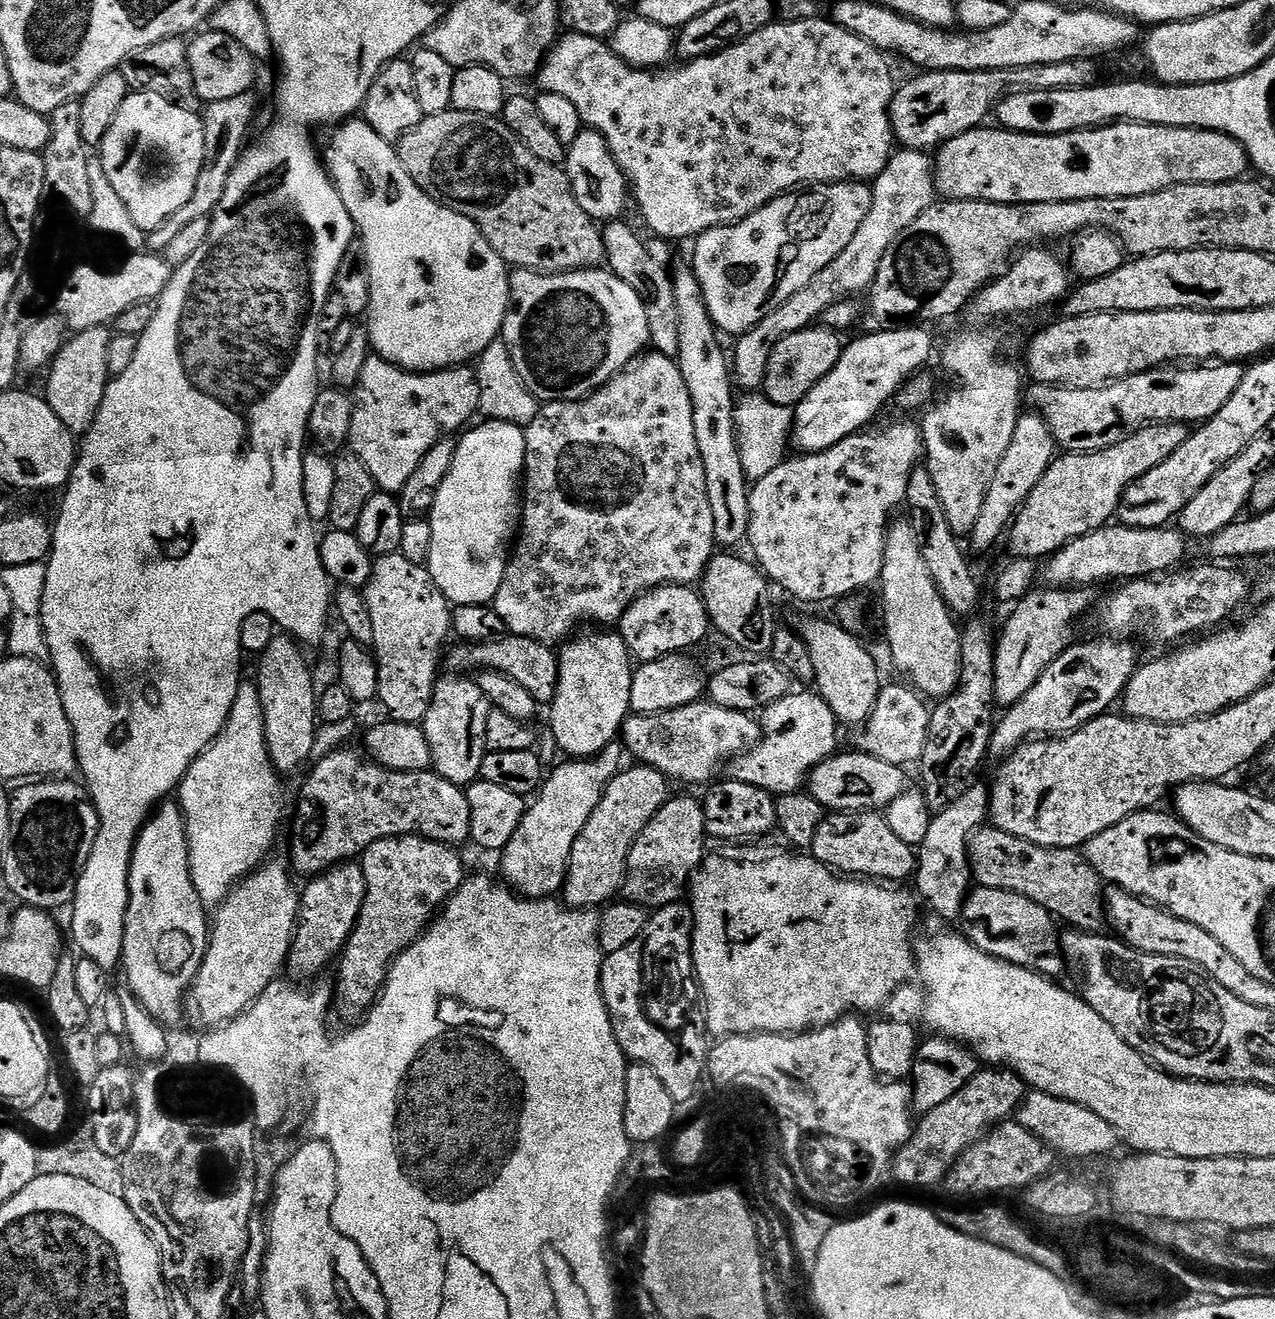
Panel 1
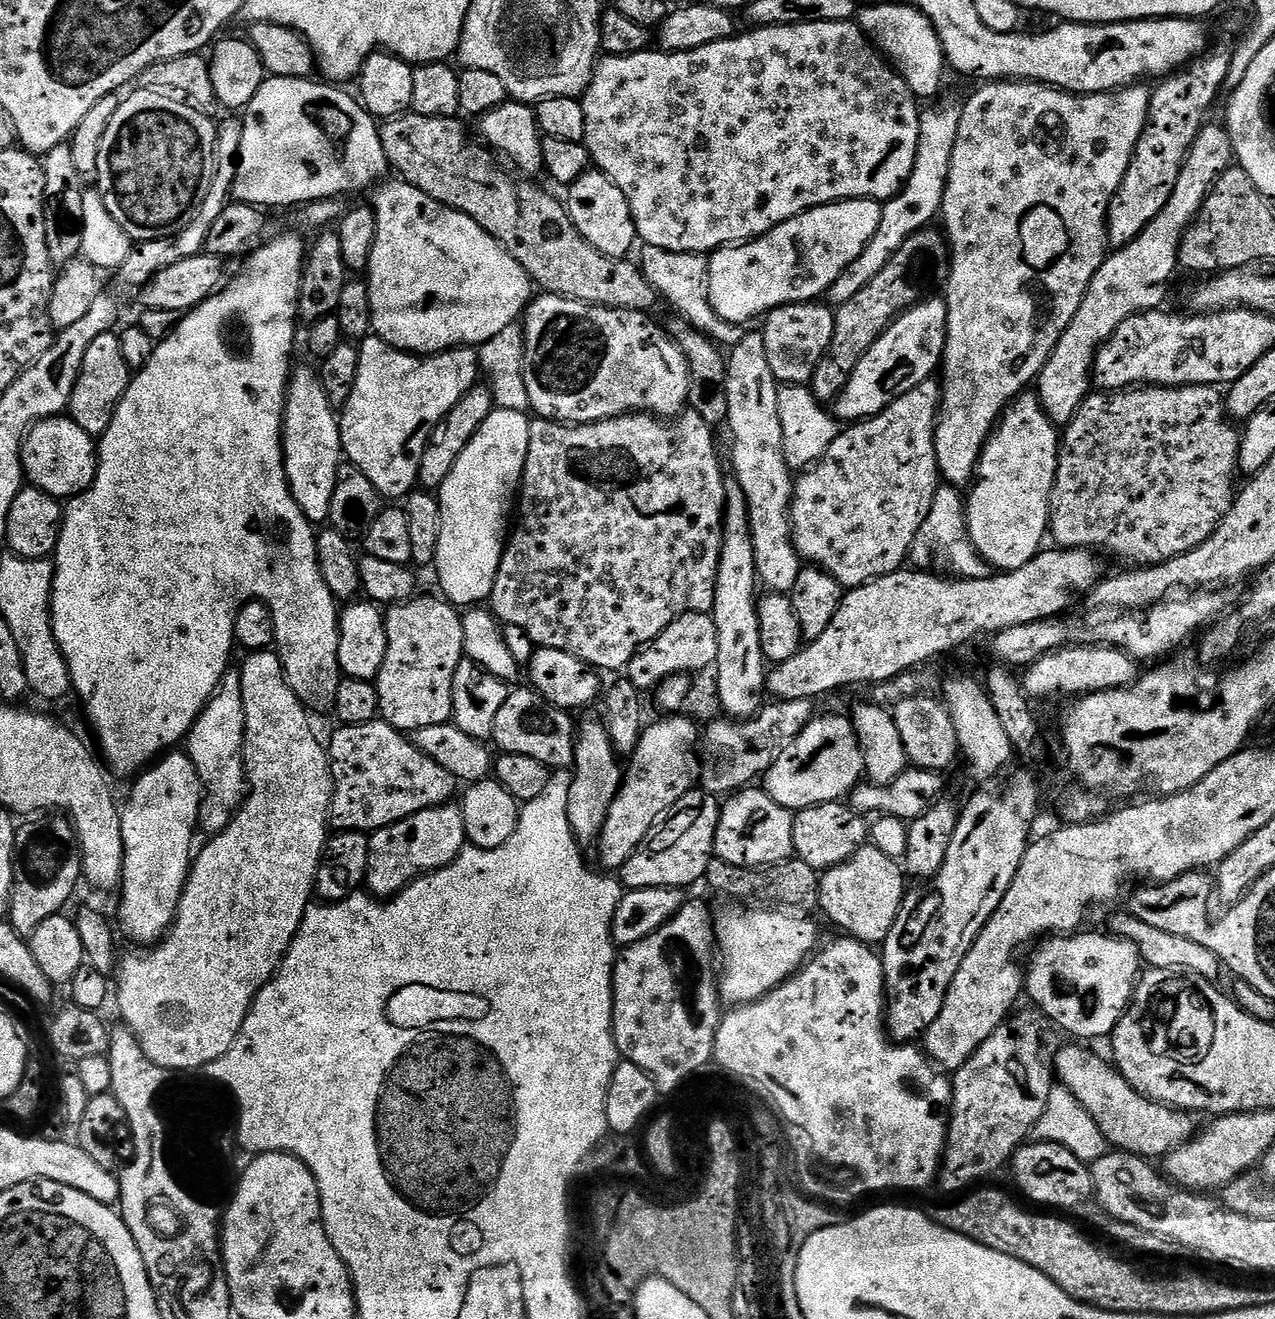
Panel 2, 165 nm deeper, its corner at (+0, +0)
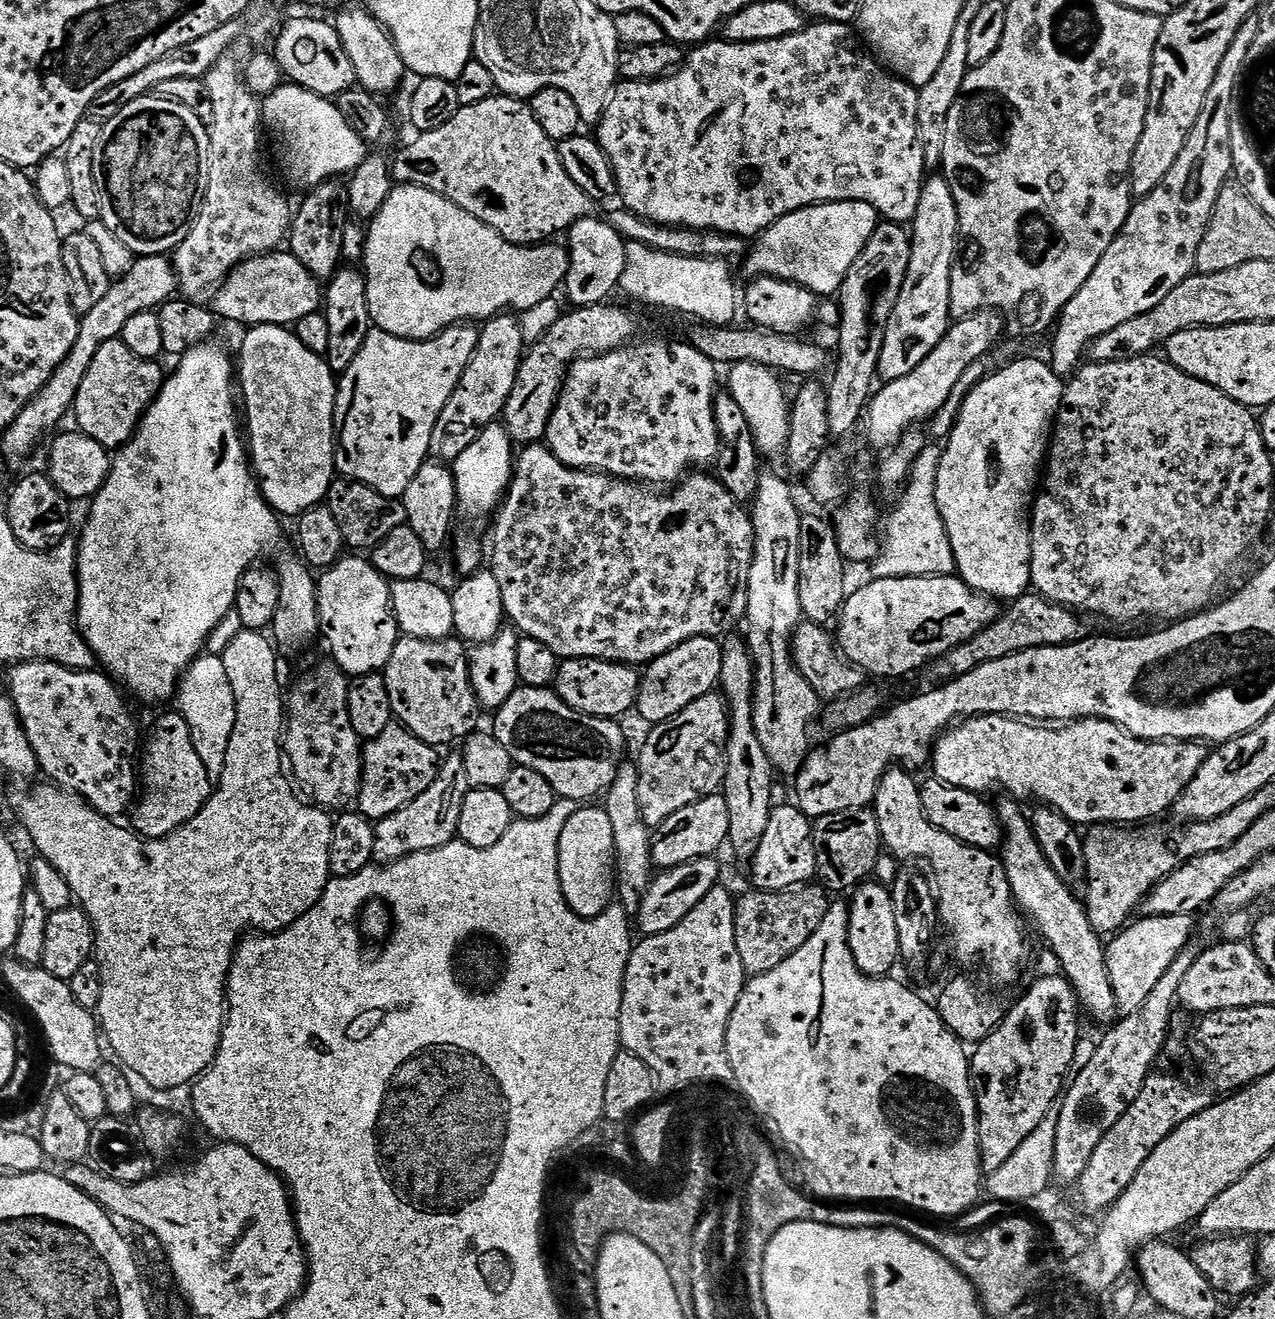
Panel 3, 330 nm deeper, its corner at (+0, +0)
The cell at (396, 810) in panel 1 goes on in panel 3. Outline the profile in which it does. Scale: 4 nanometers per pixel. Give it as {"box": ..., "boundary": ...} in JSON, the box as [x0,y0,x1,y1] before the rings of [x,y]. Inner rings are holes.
{"box":[358,722,442,822],"boundary":[[[394,722],[378,734],[378,738],[367,741],[363,745],[364,769],[360,783],[358,810],[369,820],[375,822],[402,810],[422,790],[430,790],[430,782],[438,774],[442,756],[433,745],[422,742],[414,733],[409,732],[403,724]]]}

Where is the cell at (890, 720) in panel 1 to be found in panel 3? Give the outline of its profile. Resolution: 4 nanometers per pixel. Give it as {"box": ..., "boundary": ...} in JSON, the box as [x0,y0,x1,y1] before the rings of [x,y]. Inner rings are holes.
{"box":[930,716,1209,826],"boundary":[[[974,716],[965,719],[959,726],[952,726],[940,732],[934,743],[934,755],[930,760],[931,775],[937,780],[946,782],[950,786],[958,786],[962,790],[970,790],[981,794],[989,794],[995,788],[1005,788],[1007,795],[1013,800],[1026,802],[1036,800],[1037,805],[1057,808],[1071,824],[1077,826],[1095,826],[1097,824],[1115,824],[1117,826],[1136,826],[1141,822],[1152,822],[1155,816],[1160,816],[1164,811],[1171,809],[1176,799],[1184,793],[1186,786],[1198,774],[1202,762],[1208,757],[1209,749],[1203,743],[1191,740],[1140,740],[1132,736],[1124,728],[1119,728],[1109,720],[1099,720],[1085,716],[1083,720],[1070,720],[1057,723],[1055,726],[1041,726],[1036,722],[1029,722],[1024,718],[1015,716]]]}

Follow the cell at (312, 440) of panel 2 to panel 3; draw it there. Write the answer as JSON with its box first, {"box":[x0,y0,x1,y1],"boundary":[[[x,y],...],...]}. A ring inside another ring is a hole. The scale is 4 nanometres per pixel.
{"box":[238,324,338,518],"boundary":[[[258,324],[249,327],[245,332],[248,333],[245,334],[244,341],[240,344],[240,360],[238,356],[238,396],[242,401],[242,420],[246,425],[246,443],[252,461],[252,471],[256,473],[256,478],[260,482],[260,493],[264,496],[265,502],[281,517],[299,518],[306,510],[319,508],[327,501],[332,481],[338,476],[336,471],[338,445],[336,443],[336,423],[334,422],[338,376],[337,373],[330,370],[330,366],[325,362],[323,356],[314,354],[314,350],[306,350],[306,346],[302,346],[302,342],[291,327],[283,324]]]}

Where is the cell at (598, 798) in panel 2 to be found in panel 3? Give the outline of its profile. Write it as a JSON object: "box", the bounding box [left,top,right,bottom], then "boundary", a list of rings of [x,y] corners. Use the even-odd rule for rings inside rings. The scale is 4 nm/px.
{"box":[558,807,616,920],"boundary":[[[577,807],[576,813],[568,819],[562,830],[558,874],[563,896],[567,905],[579,917],[592,920],[602,914],[613,903],[615,897],[616,851],[614,850],[614,829],[610,827],[607,807]]]}

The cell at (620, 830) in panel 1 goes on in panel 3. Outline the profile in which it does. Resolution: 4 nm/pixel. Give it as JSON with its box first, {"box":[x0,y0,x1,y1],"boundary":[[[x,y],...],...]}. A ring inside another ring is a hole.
{"box":[638,694,728,813],"boundary":[[[709,694],[698,698],[690,702],[686,710],[682,710],[666,722],[655,725],[649,732],[652,733],[645,738],[644,745],[640,748],[640,760],[638,759],[640,773],[638,790],[645,813],[677,812],[698,802],[703,796],[715,796],[723,789],[726,774],[724,751],[728,745],[728,706],[724,702],[723,695]]]}

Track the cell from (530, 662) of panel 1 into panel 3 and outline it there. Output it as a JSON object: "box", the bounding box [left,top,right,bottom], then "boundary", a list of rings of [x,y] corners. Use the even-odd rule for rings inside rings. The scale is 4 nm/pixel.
{"box":[554,658,641,720],"boundary":[[[564,658],[556,672],[554,691],[574,710],[607,720],[621,718],[636,707],[636,696],[640,693],[641,673],[627,664],[612,664],[609,660],[587,658]]]}

